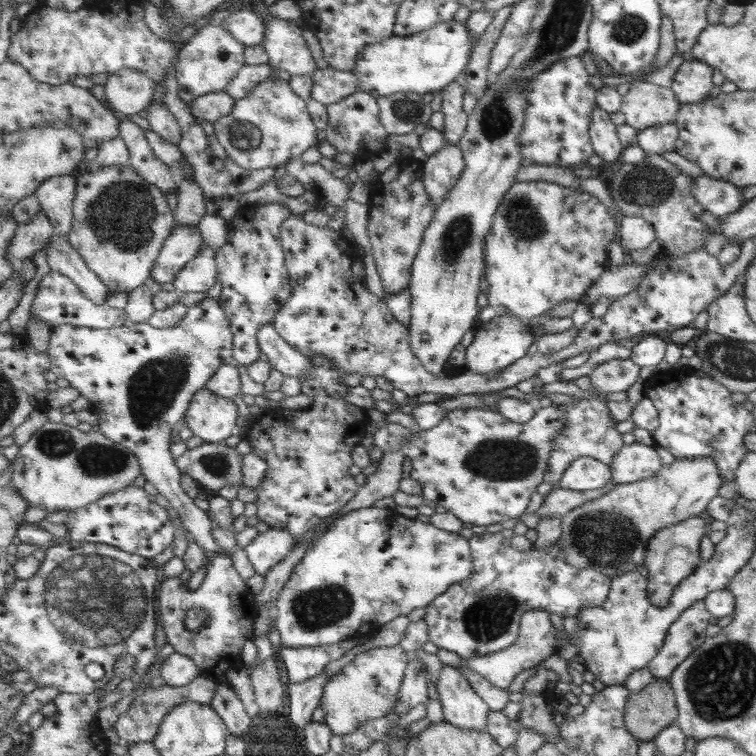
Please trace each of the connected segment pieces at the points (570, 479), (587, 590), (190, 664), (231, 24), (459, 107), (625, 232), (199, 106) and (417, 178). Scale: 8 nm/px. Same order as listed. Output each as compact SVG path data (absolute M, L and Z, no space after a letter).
M582 457L574 461L564 472L559 485L571 490L603 489L611 481L611 468L590 457Z
M501 533L473 534L470 538L474 573L463 582L452 585L447 593L438 597L425 608L425 622L429 625L430 641L438 648L455 652L466 660L501 652L520 637L520 622L525 613L533 609L543 609L561 617L577 616L588 606L599 606L606 600L611 578L603 576L596 568L579 570L568 561L564 546L559 542L551 545L548 552L533 548L530 551L517 550L510 539Z
M175 652L161 663L161 676L167 685L182 687L201 674L197 663L192 658Z
M241 8L225 17L221 25L246 46L261 45L265 38L265 21L251 8Z
M455 81L446 86L442 93L442 113L444 114L443 131L449 143L457 145L464 138L470 117L463 110L463 96L465 96L465 84Z
M627 215L620 217L620 237L618 243L626 251L647 248L655 240L653 227L642 218Z
M226 90L209 93L203 97L196 98L192 102L193 117L200 121L206 120L214 124L222 117L232 114L236 108L237 99Z
M407 157L398 158L380 175L384 188L381 199L370 204L368 235L376 270L387 294L397 294L409 287L413 263L438 207L425 188L423 175L423 162Z

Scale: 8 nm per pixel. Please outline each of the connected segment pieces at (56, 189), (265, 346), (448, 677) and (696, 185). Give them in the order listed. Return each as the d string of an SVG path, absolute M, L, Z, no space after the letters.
M63 175L51 177L35 193L44 212L53 223L56 234L68 235L73 228L76 177Z
M272 324L261 328L260 346L261 353L266 356L272 369L283 373L285 377L291 376L301 380L312 367L309 358L281 338Z
M444 665L438 674L435 685L447 722L461 727L463 730L487 730L489 713L493 710L488 702L485 702L485 699L481 698L481 695L478 695L477 691L470 685L469 679L460 667Z
M705 175L692 178L690 193L701 205L702 210L707 210L713 216L724 217L740 209L744 202L739 187L729 182L717 180Z

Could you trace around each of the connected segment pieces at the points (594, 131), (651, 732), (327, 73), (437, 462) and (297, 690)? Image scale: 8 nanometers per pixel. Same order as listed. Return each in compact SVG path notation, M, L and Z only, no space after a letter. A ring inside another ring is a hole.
M596 107L593 110L590 134L593 150L604 164L612 164L619 161L623 148L616 137L616 126L609 121L611 114Z
M654 679L639 693L631 693L624 708L625 727L633 738L649 741L676 717L674 694L665 679Z
M331 66L313 74L312 98L323 104L335 104L358 90L358 78L354 71L337 70Z
M554 404L537 408L535 416L526 423L513 422L499 411L459 408L449 411L435 428L419 428L411 434L411 442L402 452L411 459L411 476L423 487L423 496L428 503L440 504L463 522L491 526L525 514L531 504L531 496L545 480L552 458L553 440L562 432L564 424L566 412Z
M321 673L302 683L288 683L290 717L300 729L304 729L311 722L315 708L322 706L322 698L331 679L331 675Z

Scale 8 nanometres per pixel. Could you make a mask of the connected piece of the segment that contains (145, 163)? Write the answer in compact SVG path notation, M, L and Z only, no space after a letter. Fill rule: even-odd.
M127 120L121 121L120 131L120 137L127 143L131 155L130 165L144 179L159 186L165 194L170 192L177 194L176 171L157 158L143 128L137 123Z

